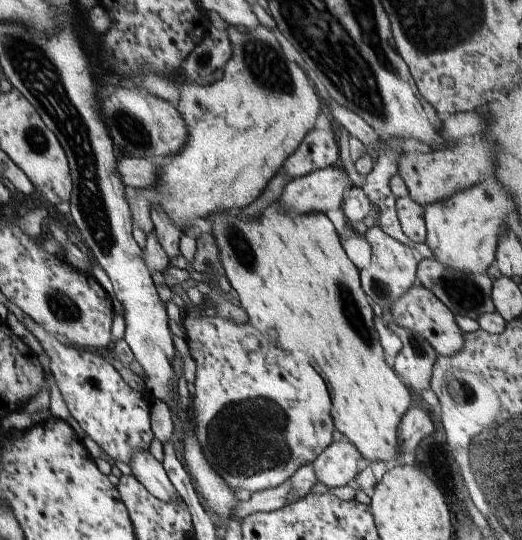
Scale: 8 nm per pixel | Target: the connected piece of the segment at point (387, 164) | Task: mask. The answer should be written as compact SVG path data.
M391 137L386 140L387 149L383 155L378 157L376 164L373 165L372 171L364 176L361 189L368 197L368 200L374 206L380 208L380 216L378 218L378 226L382 230L399 240L403 245L413 247L412 242L404 234L400 226L395 202L397 198L389 187L389 180L398 172L397 156L400 151L404 151L400 145L403 142L401 139L392 139Z

